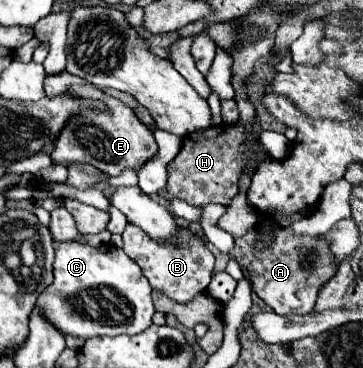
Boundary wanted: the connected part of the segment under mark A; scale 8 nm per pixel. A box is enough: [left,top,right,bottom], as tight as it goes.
[233,227,337,315]

